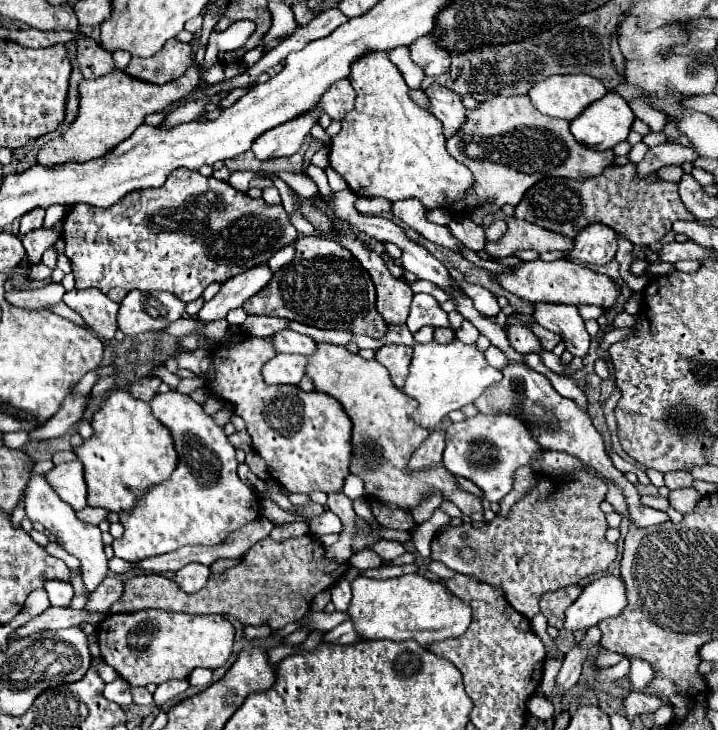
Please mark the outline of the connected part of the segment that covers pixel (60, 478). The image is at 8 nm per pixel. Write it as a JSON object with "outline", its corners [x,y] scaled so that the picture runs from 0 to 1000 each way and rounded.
{"outline":[[[111,632],[84,634],[72,645],[64,648],[67,662],[75,673],[103,697],[117,697],[120,689],[120,659],[117,659],[117,640]]]}

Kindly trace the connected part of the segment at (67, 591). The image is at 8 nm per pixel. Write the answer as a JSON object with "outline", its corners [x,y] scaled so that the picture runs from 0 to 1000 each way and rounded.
{"outline":[[[64,796],[61,807],[70,818],[70,829],[75,832],[95,832],[103,818],[100,801],[95,796]]]}

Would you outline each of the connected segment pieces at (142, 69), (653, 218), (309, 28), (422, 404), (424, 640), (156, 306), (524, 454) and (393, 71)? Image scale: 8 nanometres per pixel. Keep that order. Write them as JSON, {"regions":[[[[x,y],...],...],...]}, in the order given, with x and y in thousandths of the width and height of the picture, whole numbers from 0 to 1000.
{"regions":[[[[248,53],[234,56],[217,78],[206,78],[206,84],[195,84],[195,78],[184,78],[181,89],[173,95],[175,103],[228,116],[240,108],[253,105],[265,92],[265,59],[251,59]]],[[[875,223],[869,229],[850,226],[833,242],[822,245],[786,245],[763,242],[741,253],[727,275],[716,284],[716,297],[741,303],[788,325],[799,325],[805,314],[822,305],[841,305],[852,311],[861,322],[877,327],[883,336],[911,336],[916,333],[944,300],[967,303],[944,267],[942,251],[928,251],[903,240],[900,245],[886,245],[886,226]]],[[[457,12],[457,15],[446,18],[446,21],[440,21],[426,36],[415,36],[407,48],[398,51],[396,56],[390,56],[390,62],[384,67],[379,67],[373,75],[368,75],[357,89],[345,92],[337,103],[331,103],[331,105],[326,105],[320,111],[312,111],[309,125],[320,125],[326,119],[357,114],[357,105],[362,100],[373,97],[382,89],[387,89],[393,81],[398,81],[401,73],[418,70],[430,58],[460,48],[476,32],[482,32],[482,23],[474,18],[474,12]]],[[[540,445],[540,456],[532,462],[538,470],[554,470],[574,475],[574,500],[563,525],[563,538],[582,549],[577,577],[591,588],[604,588],[627,563],[643,560],[657,552],[677,530],[696,522],[696,508],[682,503],[674,492],[674,484],[663,478],[663,473],[646,473],[632,464],[624,473],[602,470],[579,470],[565,445]]],[[[582,785],[557,788],[532,796],[515,793],[510,788],[499,788],[490,796],[490,812],[493,815],[482,840],[487,842],[496,867],[507,878],[577,875],[588,886],[593,886],[602,878],[641,873],[657,851],[657,840],[649,826],[635,821],[616,799],[593,793]]],[[[181,399],[167,415],[164,448],[178,462],[203,453],[223,453],[253,434],[256,418],[259,415],[240,401]]],[[[666,566],[663,571],[652,571],[643,579],[630,579],[621,588],[621,615],[616,634],[627,648],[660,659],[674,673],[680,686],[696,686],[713,670],[716,645],[727,637],[738,637],[749,621],[755,621],[752,610],[719,568]]],[[[513,73],[490,89],[487,114],[496,125],[493,149],[476,163],[476,179],[462,188],[460,226],[504,270],[557,275],[579,270],[593,286],[643,275],[660,253],[652,229],[632,221],[618,201],[613,166],[568,133],[568,119],[538,73]]]]}

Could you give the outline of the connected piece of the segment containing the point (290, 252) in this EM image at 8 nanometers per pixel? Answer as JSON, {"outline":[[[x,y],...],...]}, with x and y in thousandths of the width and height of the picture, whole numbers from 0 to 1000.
{"outline":[[[401,336],[401,338],[396,338],[379,349],[379,355],[373,358],[373,366],[379,368],[379,374],[384,374],[393,363],[404,360],[407,355],[409,355],[409,336]]]}

